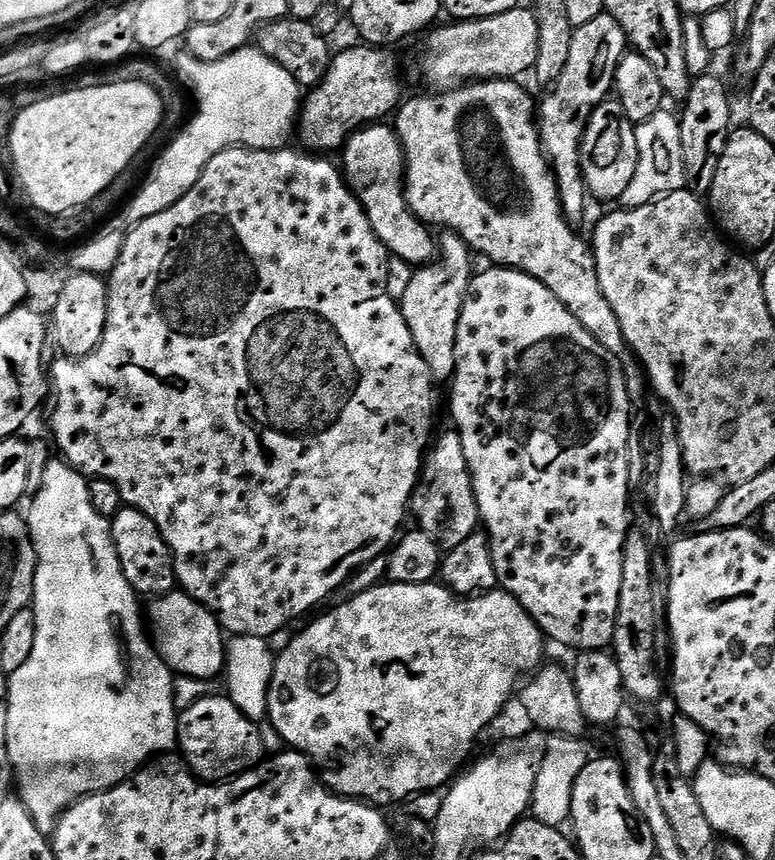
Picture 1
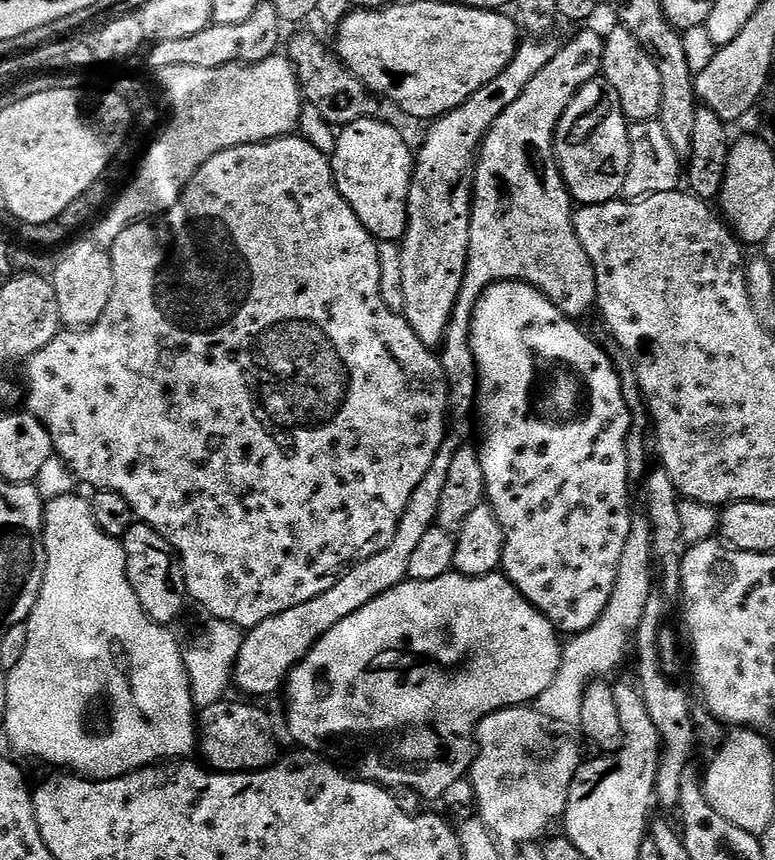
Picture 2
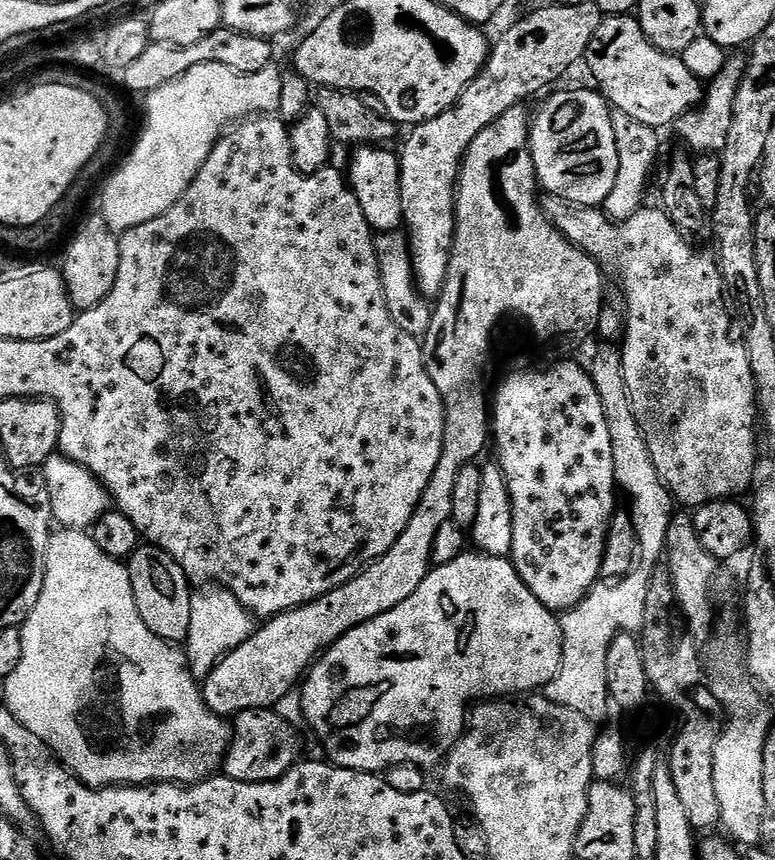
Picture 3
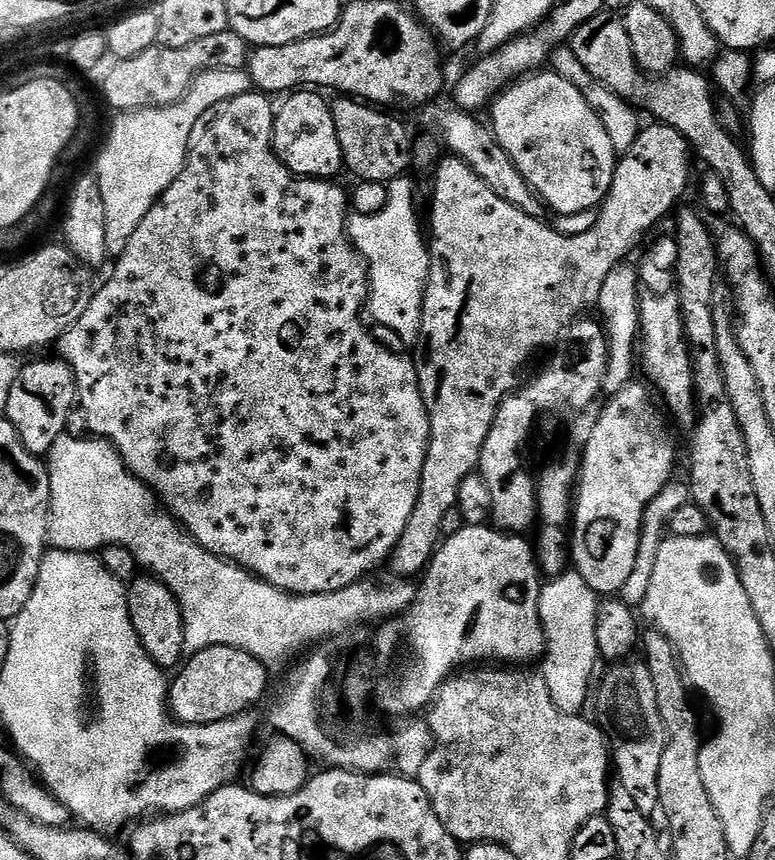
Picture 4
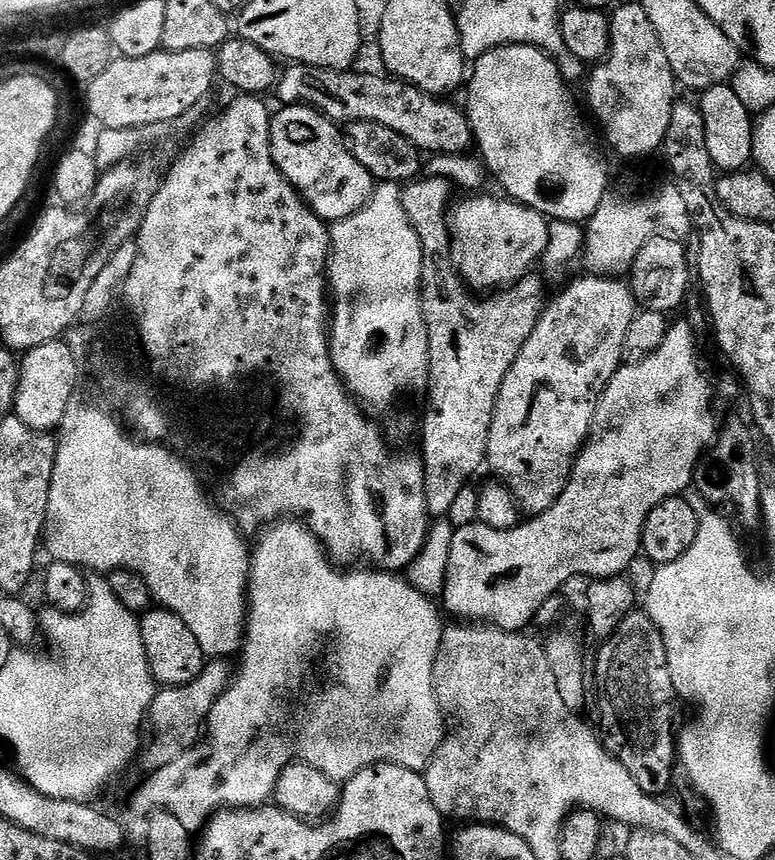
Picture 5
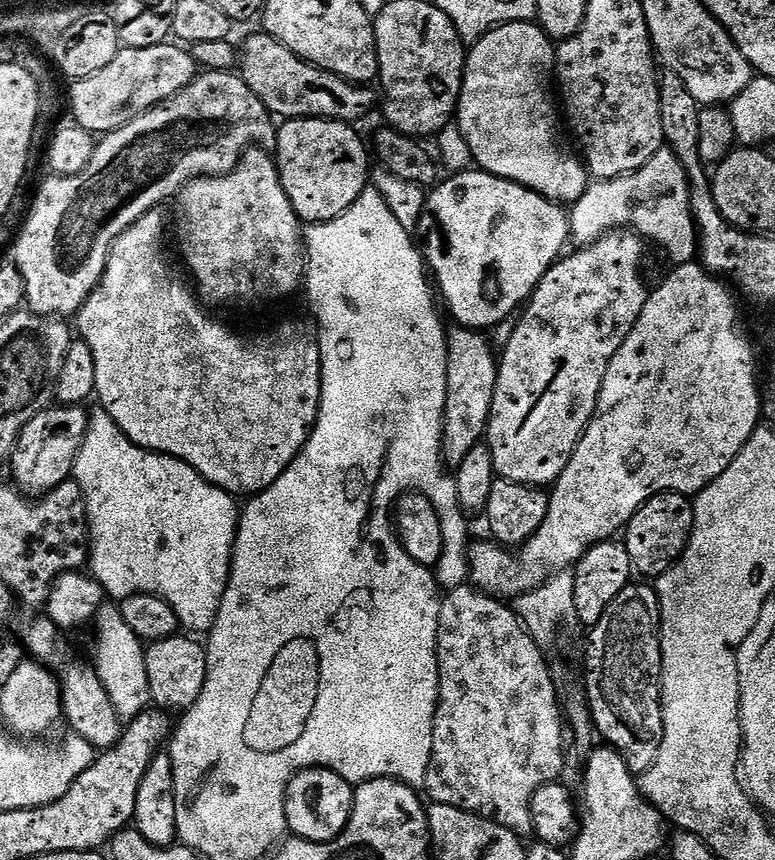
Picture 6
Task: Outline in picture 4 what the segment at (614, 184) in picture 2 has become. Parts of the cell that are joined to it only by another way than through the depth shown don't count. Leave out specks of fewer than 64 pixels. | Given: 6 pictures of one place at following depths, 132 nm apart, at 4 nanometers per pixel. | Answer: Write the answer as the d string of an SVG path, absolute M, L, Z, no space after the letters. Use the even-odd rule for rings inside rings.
M537 70L507 85L493 99L491 112L490 127L502 150L510 154L522 178L526 178L528 185L551 211L553 208L553 213L565 216L591 212L605 203L603 200L607 198L611 188L613 191L614 181L618 176L618 153L610 142L610 134L606 134L606 126L602 126L600 116L590 106L590 102L586 102L578 86L566 82L566 78L554 71Z

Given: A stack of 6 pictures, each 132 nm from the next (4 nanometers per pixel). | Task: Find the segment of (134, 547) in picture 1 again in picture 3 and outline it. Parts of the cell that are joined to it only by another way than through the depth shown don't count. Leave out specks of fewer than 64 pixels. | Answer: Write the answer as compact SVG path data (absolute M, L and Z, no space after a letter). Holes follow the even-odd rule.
M141 543L133 556L126 561L130 574L130 586L134 586L134 602L138 602L138 614L142 614L142 622L158 638L169 644L183 645L188 639L190 630L190 602L193 589L190 587L186 574L166 550L157 544Z

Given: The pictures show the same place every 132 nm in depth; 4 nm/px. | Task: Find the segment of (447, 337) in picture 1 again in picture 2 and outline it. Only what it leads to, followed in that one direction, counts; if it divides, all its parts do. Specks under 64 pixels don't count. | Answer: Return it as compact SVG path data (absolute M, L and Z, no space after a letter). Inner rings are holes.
M528 38L525 39L519 46L516 48L516 57L512 59L510 62L510 66L506 66L506 70L502 70L502 74L498 74L498 78L494 78L494 82L486 82L486 86L482 86L482 90L478 90L470 97L466 102L462 102L462 106L458 106L453 110L453 112L447 112L446 115L439 117L431 123L427 125L428 133L424 136L424 141L421 142L420 148L418 144L418 151L414 156L414 167L412 170L412 181L410 182L410 194L408 195L408 229L406 230L406 234L404 235L403 241L400 244L400 253L402 254L402 294L406 294L406 302L404 303L404 310L402 315L406 317L406 319L410 322L410 326L414 330L414 334L418 334L418 338L422 338L422 342L426 347L436 350L443 345L444 335L448 333L448 323L450 322L450 318L452 317L452 311L454 310L454 306L456 305L456 299L458 298L458 294L460 293L460 287L462 286L462 282L464 281L464 275L468 272L468 247L470 246L470 218L472 217L472 182L476 178L476 162L478 159L478 153L480 151L480 145L484 142L484 135L490 130L490 126L492 123L499 118L500 115L504 113L506 110L506 106L510 106L510 102L518 102L518 94L522 94L522 90L526 90L526 86L530 86L530 81L536 77L543 68L547 66L550 62L550 58L554 58L554 54L556 53L556 49L558 47L557 41L552 41L552 38Z

